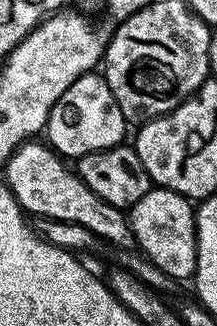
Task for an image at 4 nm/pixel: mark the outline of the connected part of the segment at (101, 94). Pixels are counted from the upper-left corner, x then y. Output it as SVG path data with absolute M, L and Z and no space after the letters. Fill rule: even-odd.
M92 72L81 75L53 104L53 112L47 121L45 138L64 159L78 160L84 154L107 150L110 146L124 141L123 126L125 119L113 92L102 73ZM48 138L48 139L47 139ZM72 158L72 159L71 159Z

